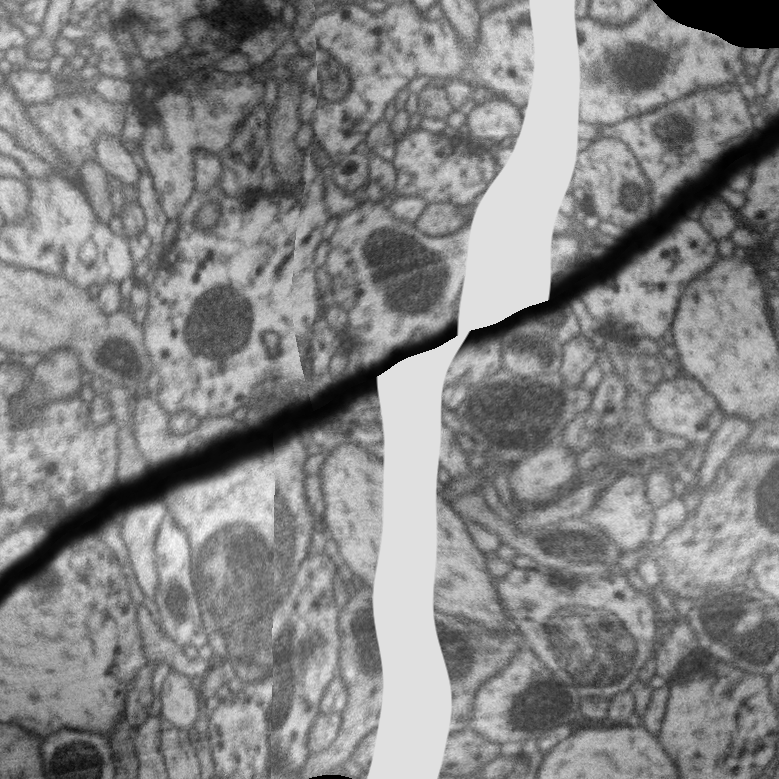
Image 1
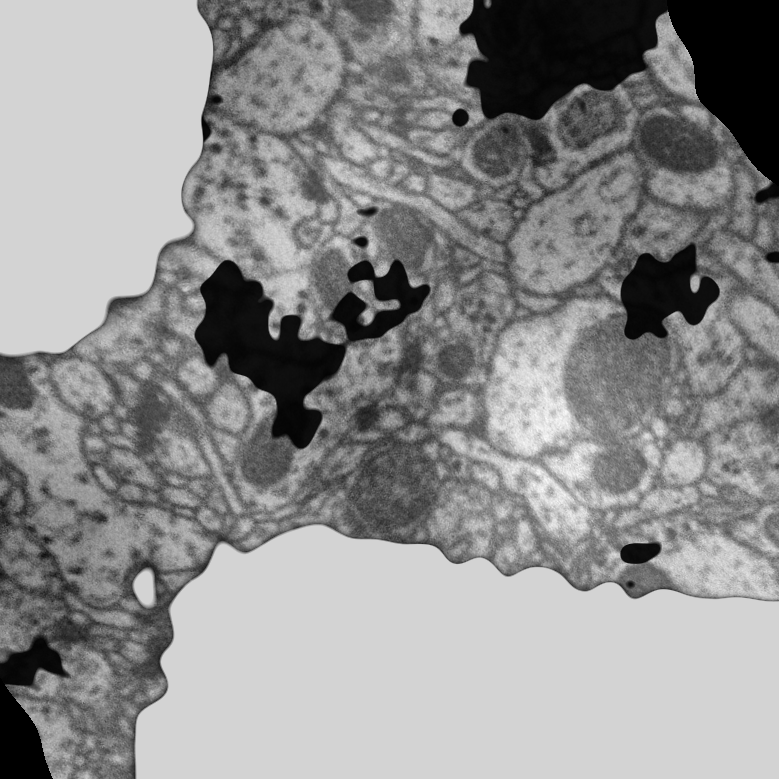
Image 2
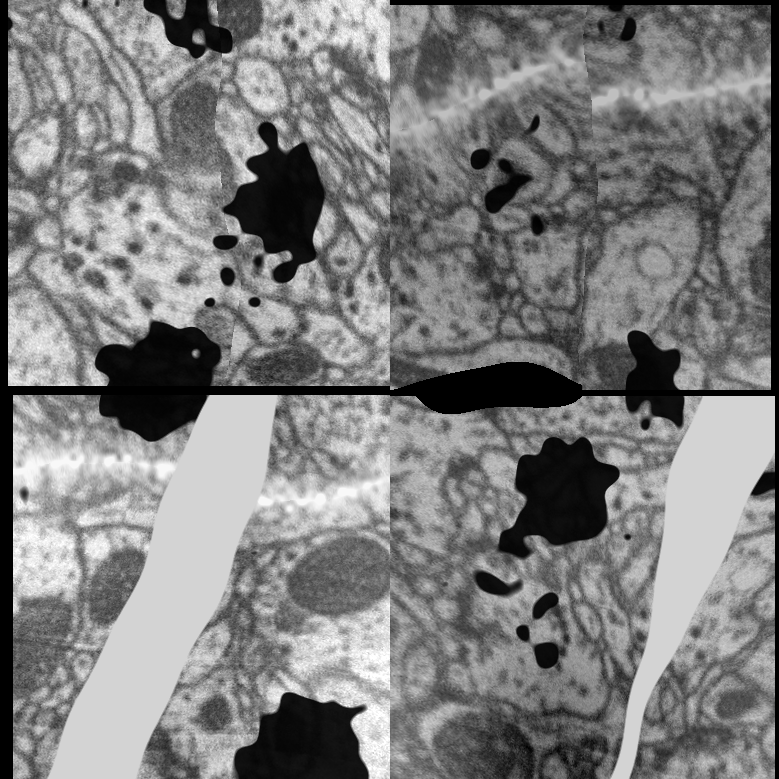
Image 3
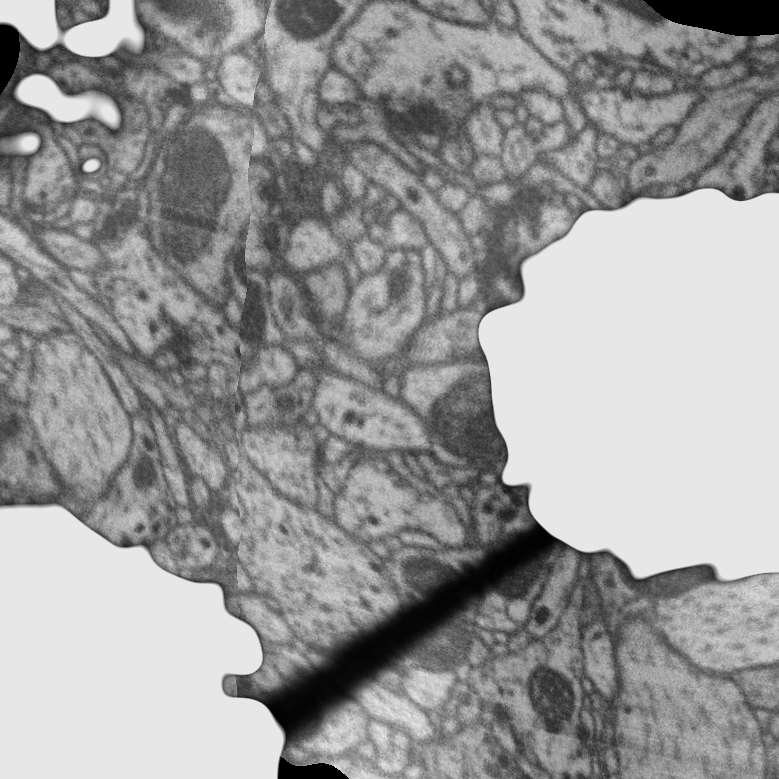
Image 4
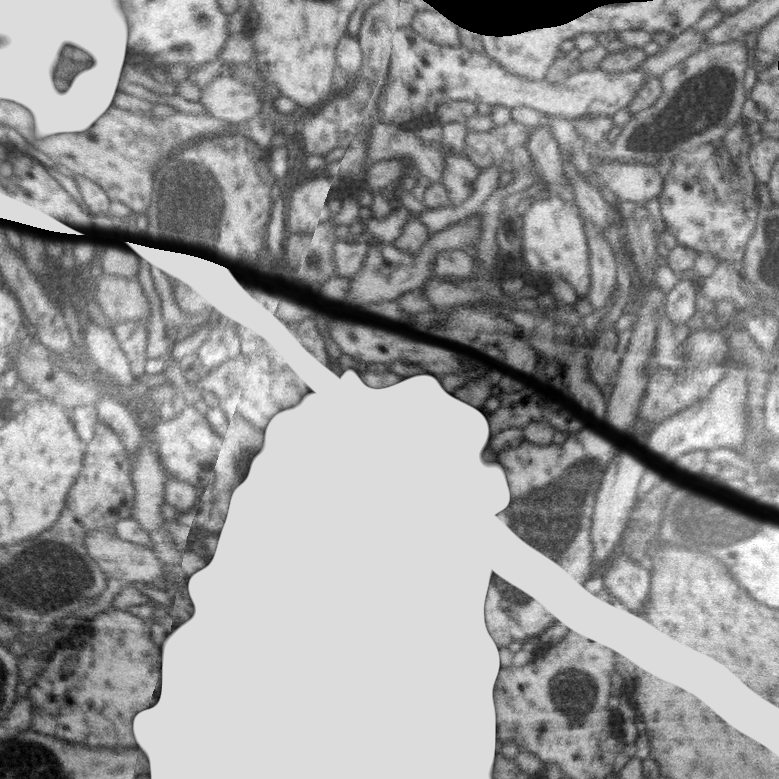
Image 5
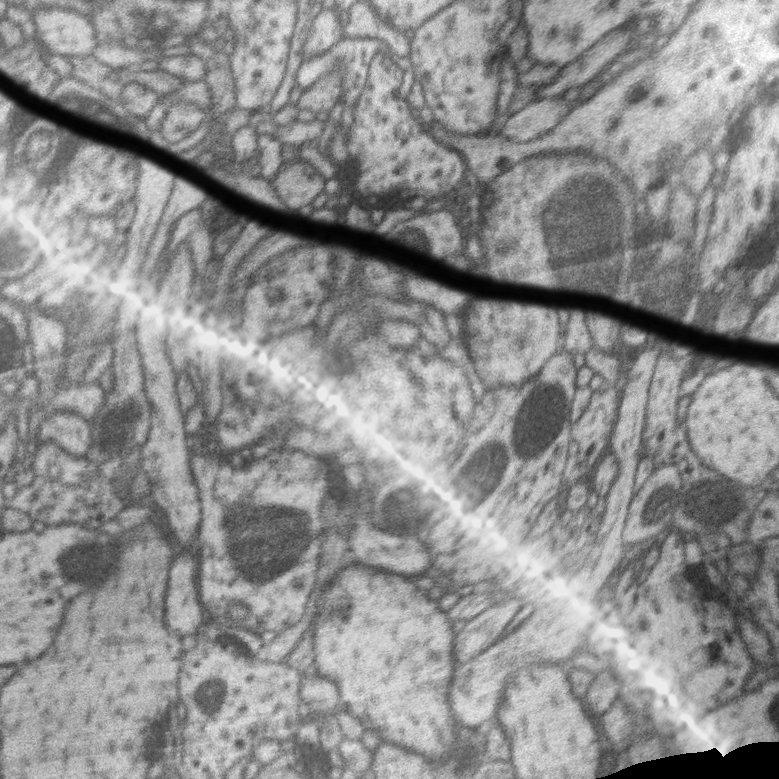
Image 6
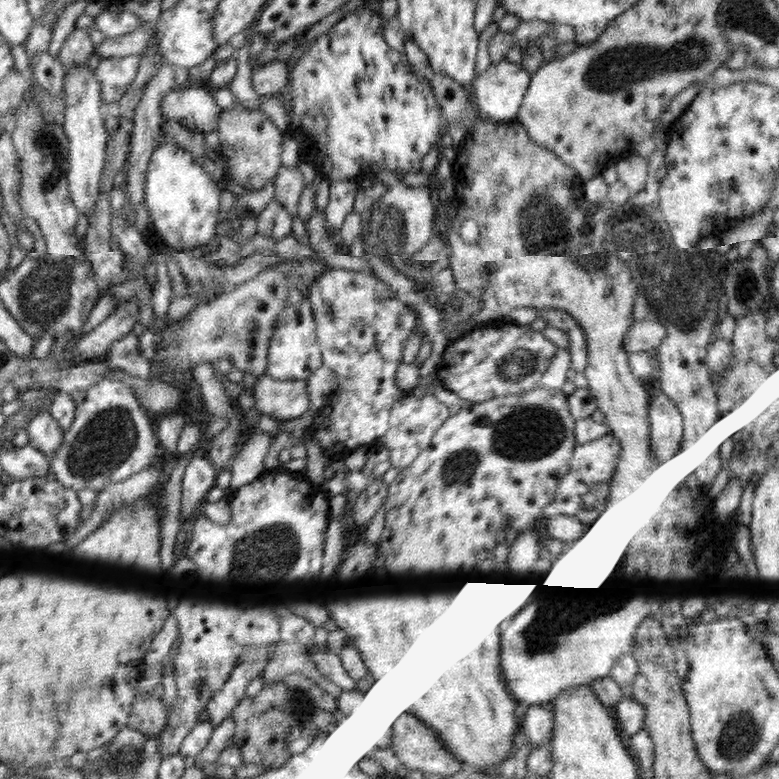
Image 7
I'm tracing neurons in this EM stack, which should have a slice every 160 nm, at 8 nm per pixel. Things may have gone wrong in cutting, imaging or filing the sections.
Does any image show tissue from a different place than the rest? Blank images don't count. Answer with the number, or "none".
none

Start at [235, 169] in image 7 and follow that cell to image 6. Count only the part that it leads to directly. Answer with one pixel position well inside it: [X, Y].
[299, 186]

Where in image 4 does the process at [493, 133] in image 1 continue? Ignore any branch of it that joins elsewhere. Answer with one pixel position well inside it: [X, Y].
[243, 81]

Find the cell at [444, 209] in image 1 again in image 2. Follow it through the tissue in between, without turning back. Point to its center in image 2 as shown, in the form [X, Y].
[228, 409]

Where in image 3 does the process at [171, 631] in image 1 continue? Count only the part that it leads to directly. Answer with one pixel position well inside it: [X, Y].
[123, 567]

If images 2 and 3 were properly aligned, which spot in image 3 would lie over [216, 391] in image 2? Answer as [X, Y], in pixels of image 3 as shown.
[332, 241]

